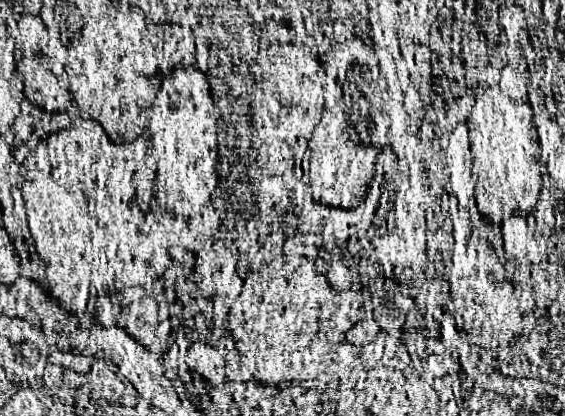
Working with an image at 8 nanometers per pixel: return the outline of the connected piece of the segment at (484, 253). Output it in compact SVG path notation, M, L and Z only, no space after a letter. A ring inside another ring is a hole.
M457 242L453 252L453 264L449 272L451 304L449 310L455 316L457 326L469 336L469 340L487 350L507 346L513 338L521 336L525 322L517 308L517 296L503 278L503 268L495 262L491 248L475 242Z

